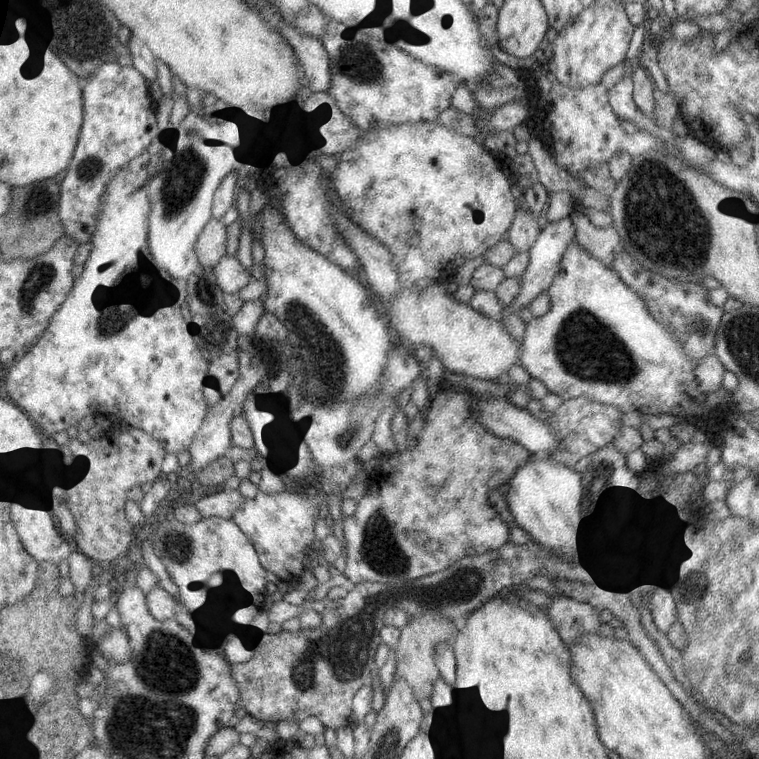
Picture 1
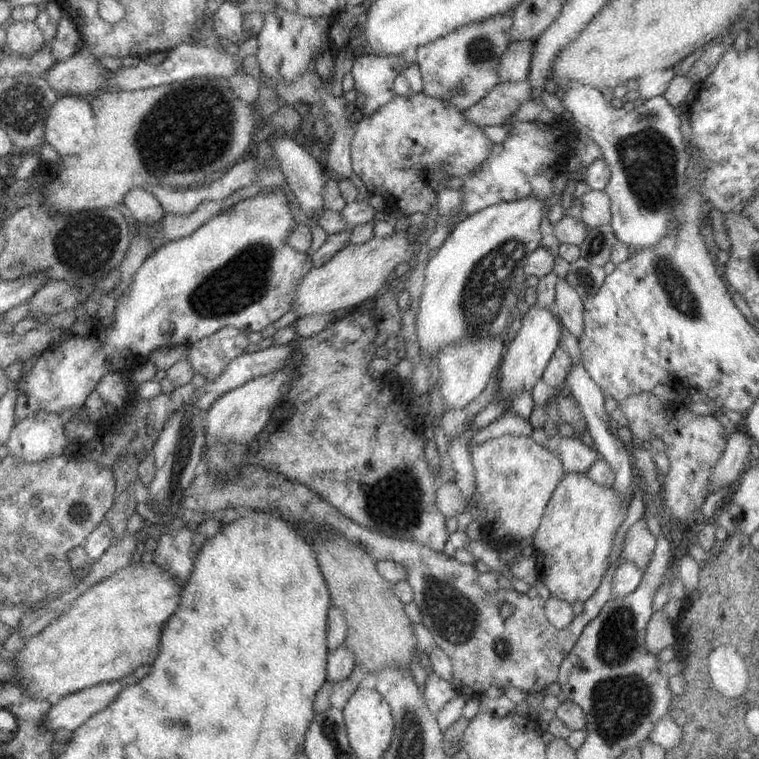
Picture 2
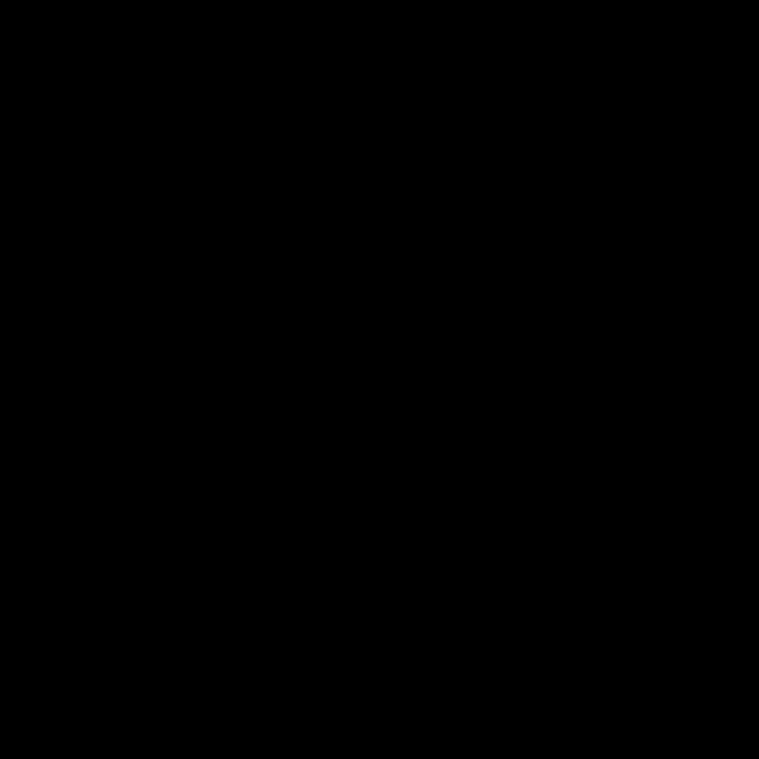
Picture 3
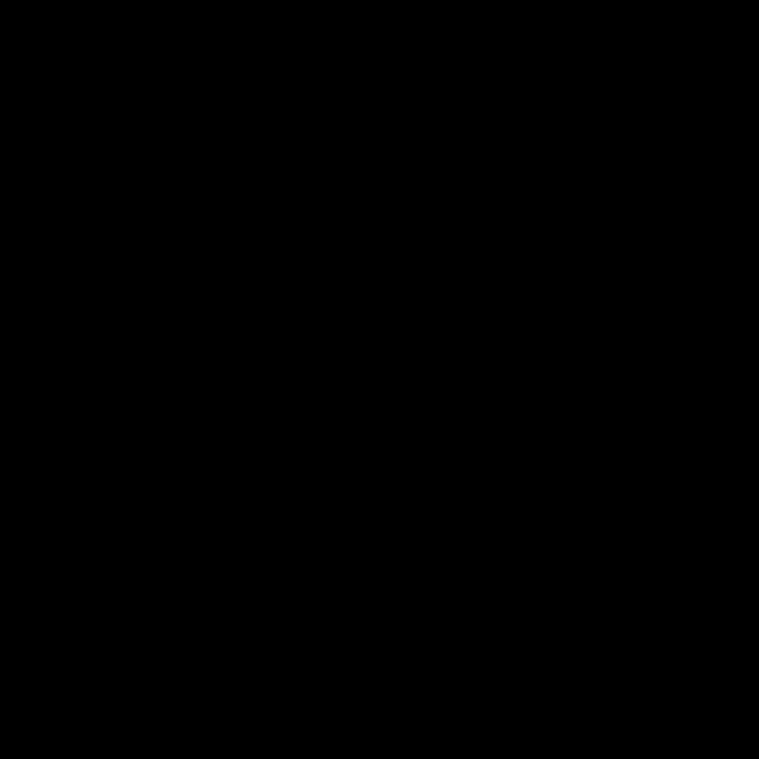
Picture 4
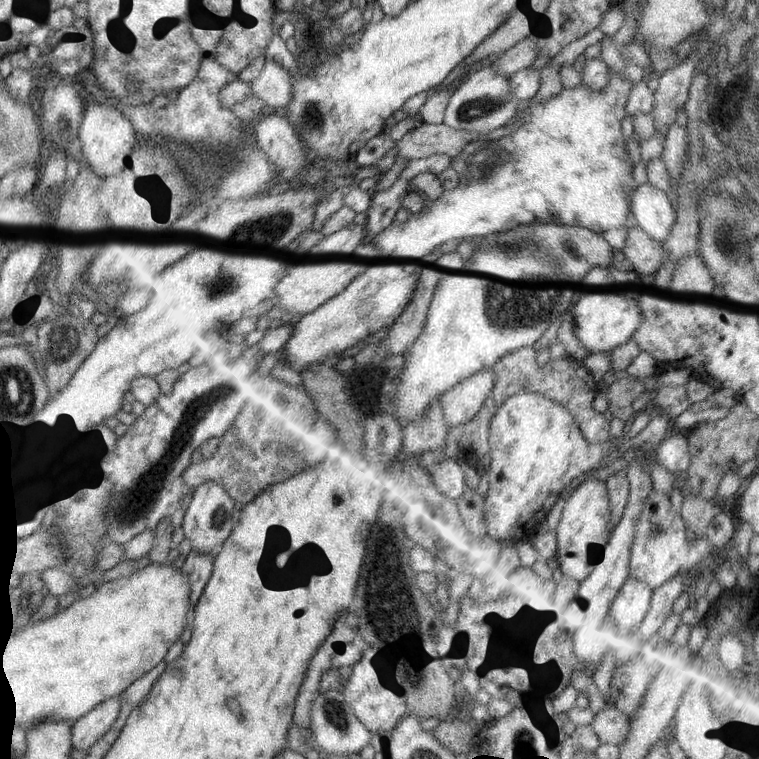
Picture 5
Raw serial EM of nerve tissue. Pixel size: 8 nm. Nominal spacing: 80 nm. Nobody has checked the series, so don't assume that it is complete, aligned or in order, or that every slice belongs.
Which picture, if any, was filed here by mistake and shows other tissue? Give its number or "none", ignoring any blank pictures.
none

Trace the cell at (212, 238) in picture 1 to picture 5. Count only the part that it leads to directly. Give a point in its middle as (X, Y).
(643, 253)

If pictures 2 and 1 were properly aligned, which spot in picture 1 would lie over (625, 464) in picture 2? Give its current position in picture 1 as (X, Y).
(169, 508)

